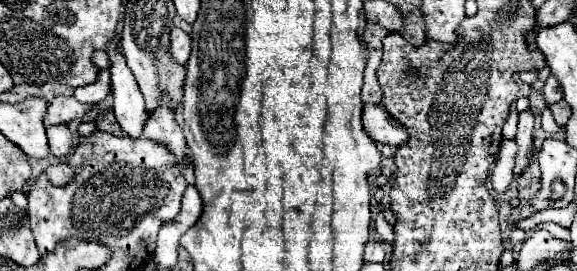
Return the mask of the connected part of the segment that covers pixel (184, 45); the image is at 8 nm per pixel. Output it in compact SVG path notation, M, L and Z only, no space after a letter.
M174 27L174 29L172 29L170 53L172 53L172 57L174 57L178 63L186 65L186 61L188 61L188 57L190 57L190 35L184 33L182 29L176 29L176 27Z

